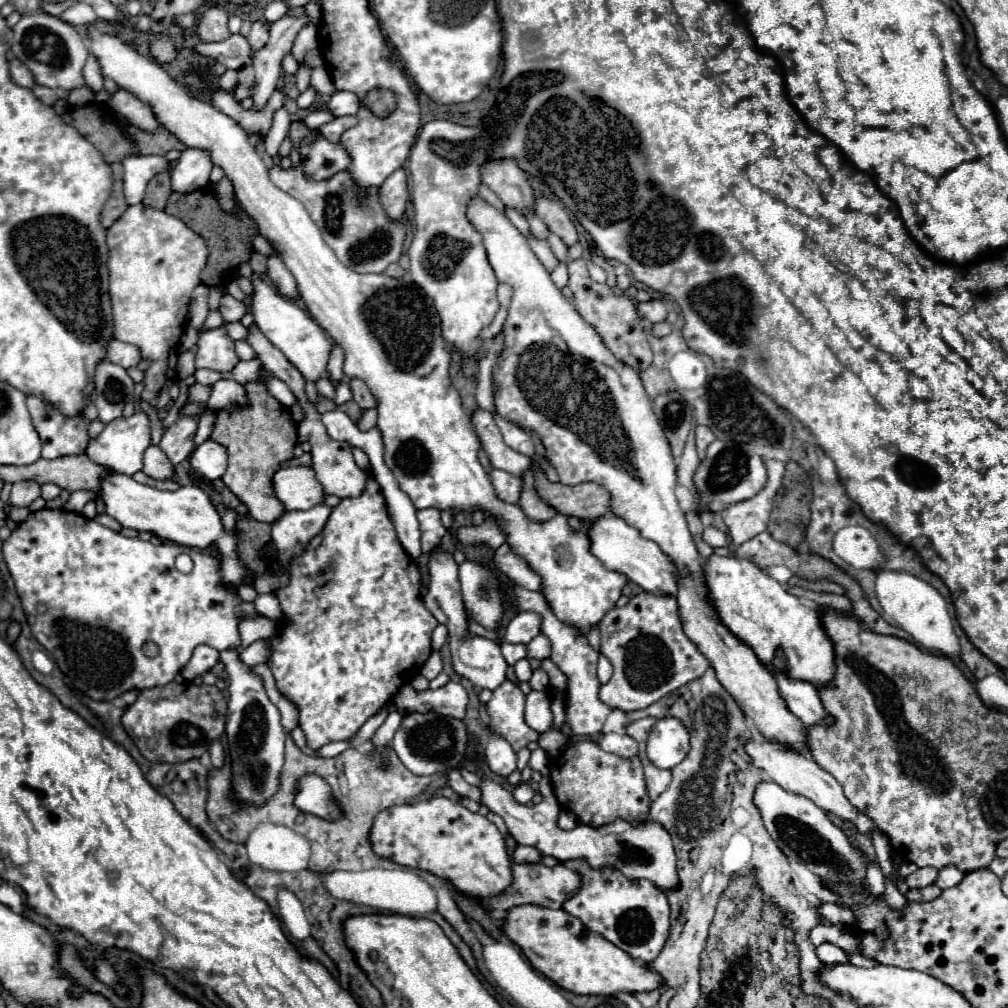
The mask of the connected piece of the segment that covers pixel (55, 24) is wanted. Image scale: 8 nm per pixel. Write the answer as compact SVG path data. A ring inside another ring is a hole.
M38 11L38 13L26 13L12 31L14 31L12 51L24 65L28 65L38 85L52 87L52 89L64 89L64 91L72 91L76 87L86 85L82 77L82 69L90 53L86 53L88 51L86 41L76 31L76 27L64 23L58 17Z

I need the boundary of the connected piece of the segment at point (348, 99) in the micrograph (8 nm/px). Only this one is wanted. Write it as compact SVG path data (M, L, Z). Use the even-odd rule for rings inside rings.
M336 91L328 103L328 109L340 117L340 115L356 115L358 109L360 109L360 99L358 95L354 93L348 93L348 91Z

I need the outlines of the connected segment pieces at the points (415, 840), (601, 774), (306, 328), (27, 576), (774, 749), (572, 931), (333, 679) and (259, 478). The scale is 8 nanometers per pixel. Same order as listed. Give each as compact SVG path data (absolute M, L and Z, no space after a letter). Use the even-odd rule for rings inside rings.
M432 797L382 811L374 821L370 841L376 855L406 867L430 871L476 899L496 897L512 885L512 863L496 825L446 797Z
M578 741L562 751L562 765L558 773L550 773L550 781L560 807L574 813L584 825L602 827L618 817L626 817L628 821L648 817L650 797L638 757L626 761L602 751L592 741Z
M252 275L252 283L254 283L252 315L256 319L256 327L270 339L272 345L276 345L286 355L286 359L304 375L306 381L318 381L322 377L330 379L326 365L334 341L328 339L326 331L304 309L300 309L294 301L282 297L262 277Z
M44 507L44 509L38 509L38 511L30 511L28 517L22 523L18 523L18 527L12 531L12 535L4 541L2 553L4 553L4 561L8 565L8 571L10 571L12 579L14 579L16 591L20 595L22 609L26 613L26 619L28 619L28 625L30 625L30 631L32 631L34 639L52 655L52 659L56 661L58 669L72 681L72 685L78 691L82 691L84 695L88 695L90 699L96 699L96 701L112 701L112 699L120 697L122 693L130 691L130 689L138 689L140 691L140 689L150 689L150 687L158 687L158 685L166 685L166 683L174 681L174 677L190 661L192 651L198 645L210 645L210 647L214 647L218 651L238 647L240 645L240 633L238 633L240 617L258 617L260 615L256 611L254 603L242 601L234 587L228 587L228 585L222 583L222 577L220 577L220 559L214 557L212 553L200 551L200 549L192 549L192 547L184 547L184 545L178 545L178 543L152 545L150 541L142 541L138 537L130 539L130 537L124 537L124 535L120 535L120 533L116 533L116 531L112 531L112 529L100 525L100 523L96 523L94 519L88 519L82 513L74 513L74 511L66 511L66 509L46 509ZM180 553L186 553L186 555L192 557L194 569L190 573L180 573L174 567L174 559ZM148 641L158 645L160 651L158 651L156 657L144 655L142 647Z
M752 739L746 743L746 753L752 757L754 765L758 765L764 773L768 773L768 777L772 781L776 781L780 787L784 787L788 793L794 793L794 795L802 795L810 801L814 801L820 809L832 813L834 817L842 819L842 821L848 821L852 823L858 833L862 835L872 835L878 831L876 823L864 815L862 811L858 811L846 797L844 797L844 791L842 791L842 785L828 773L824 771L812 757L808 755L800 755L796 751L788 751L784 749L782 745L778 743L770 743L770 741L764 741L764 739Z
M520 905L506 913L506 935L520 945L534 969L544 973L558 987L576 995L616 995L616 993L648 993L662 985L662 975L632 959L626 951L586 929L576 917L564 909L546 909L538 905Z
M368 477L360 497L342 499L342 503L332 509L322 533L290 563L288 571L290 583L276 593L286 623L278 637L268 639L272 647L268 667L276 677L280 693L298 707L300 727L308 747L318 751L326 743L352 739L366 719L376 715L378 709L420 671L432 653L430 637L438 621L430 617L430 611L420 599L416 561L402 549L374 477Z
M248 383L246 393L250 397L248 409L222 409L216 411L216 427L210 439L222 443L228 449L230 461L228 471L224 473L222 481L230 487L230 491L248 505L250 515L256 521L264 521L268 525L276 523L284 513L284 505L274 497L272 491L272 477L282 467L284 461L294 459L294 445L298 443L296 423L290 415L290 409L282 407L274 397L268 395L266 385ZM254 407L262 407L264 413L260 417L250 417Z

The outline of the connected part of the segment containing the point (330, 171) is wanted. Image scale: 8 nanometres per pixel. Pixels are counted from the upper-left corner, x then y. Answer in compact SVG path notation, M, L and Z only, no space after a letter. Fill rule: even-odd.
M294 121L290 127L290 135L294 141L294 149L298 149L298 153L302 157L306 157L304 161L304 173L312 175L314 181L322 181L326 177L332 177L338 171L348 169L350 165L350 155L348 151L338 143L330 143L324 137L318 137L316 141L304 145L302 137L308 133L310 129L302 123L302 121Z

